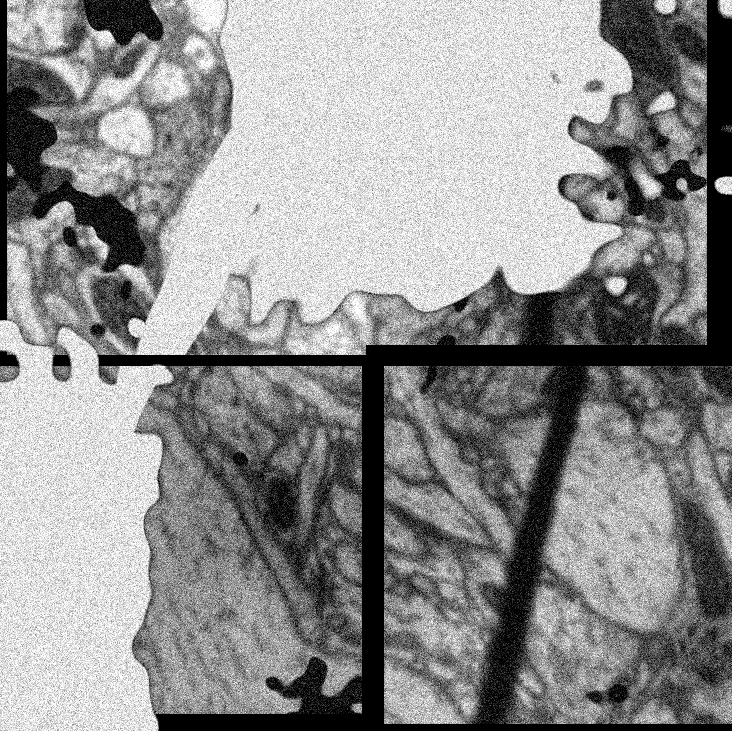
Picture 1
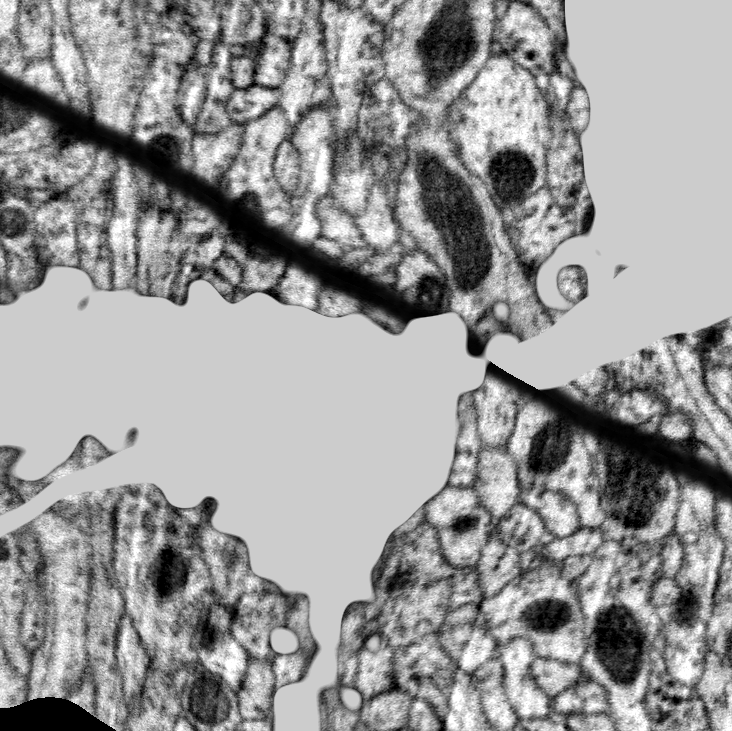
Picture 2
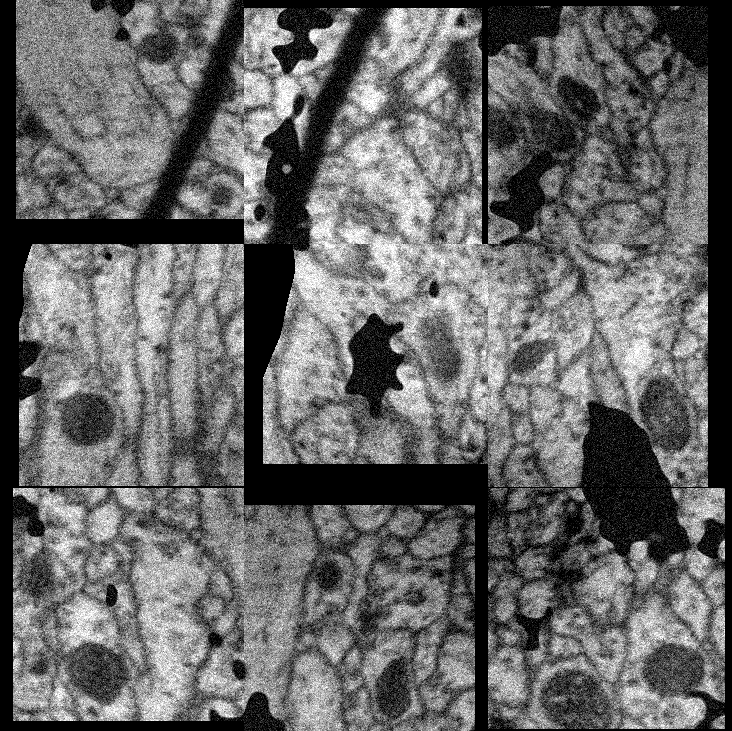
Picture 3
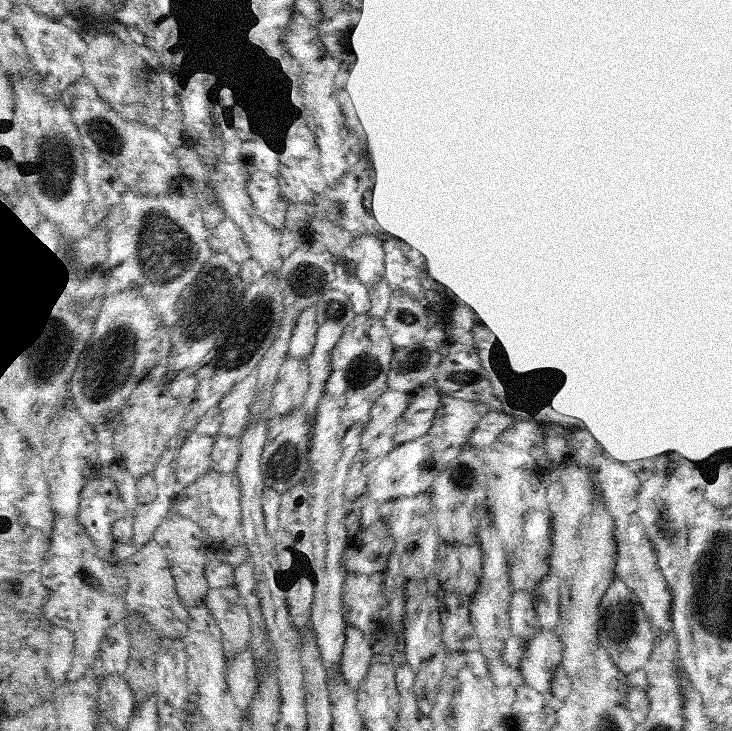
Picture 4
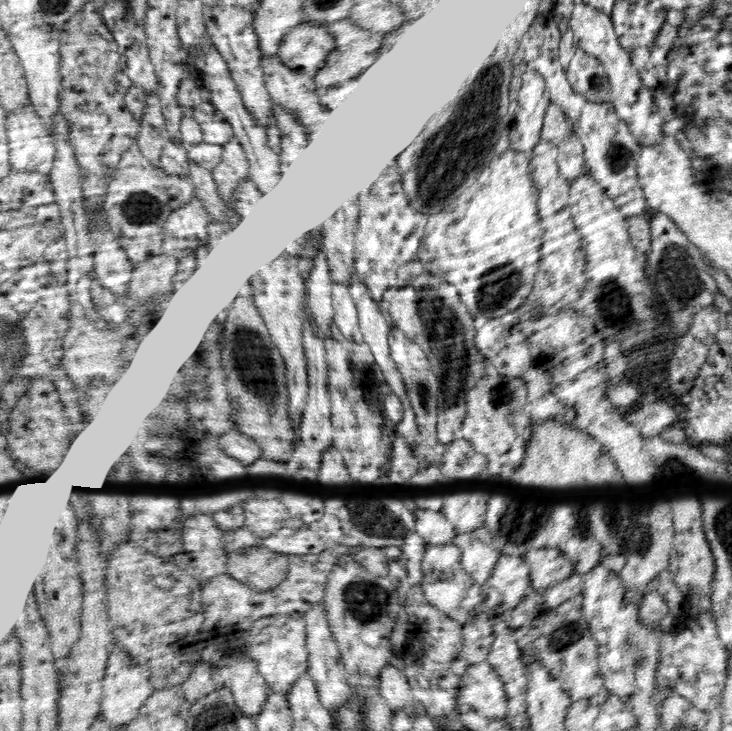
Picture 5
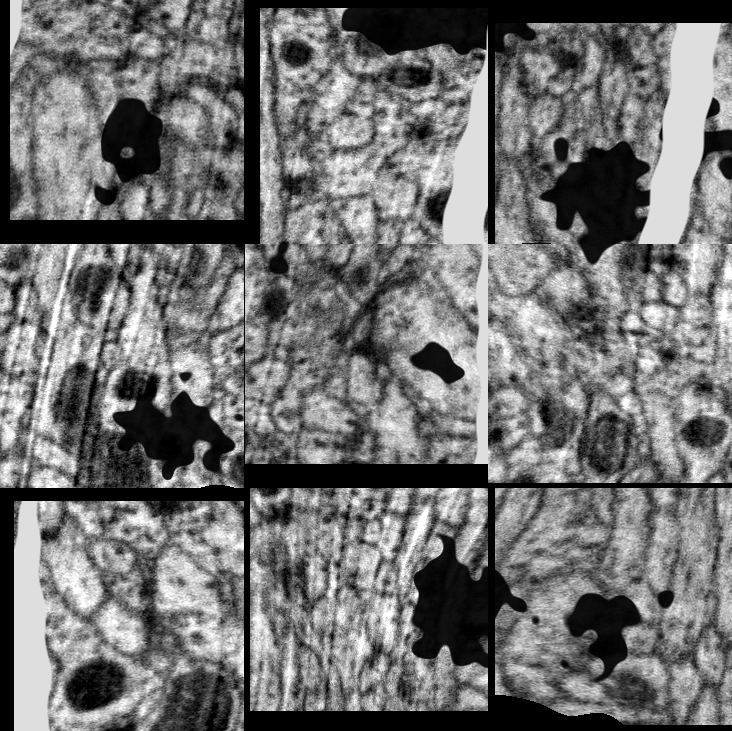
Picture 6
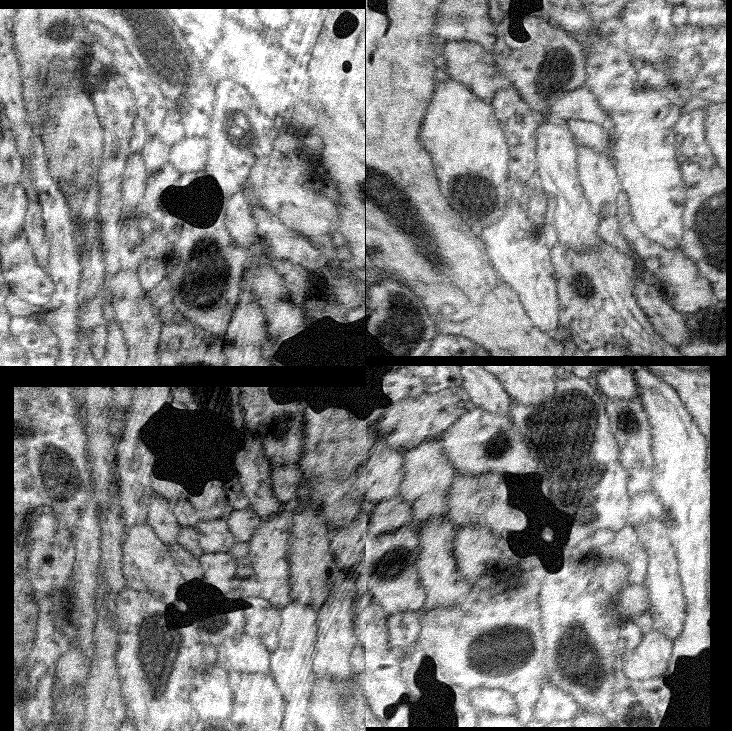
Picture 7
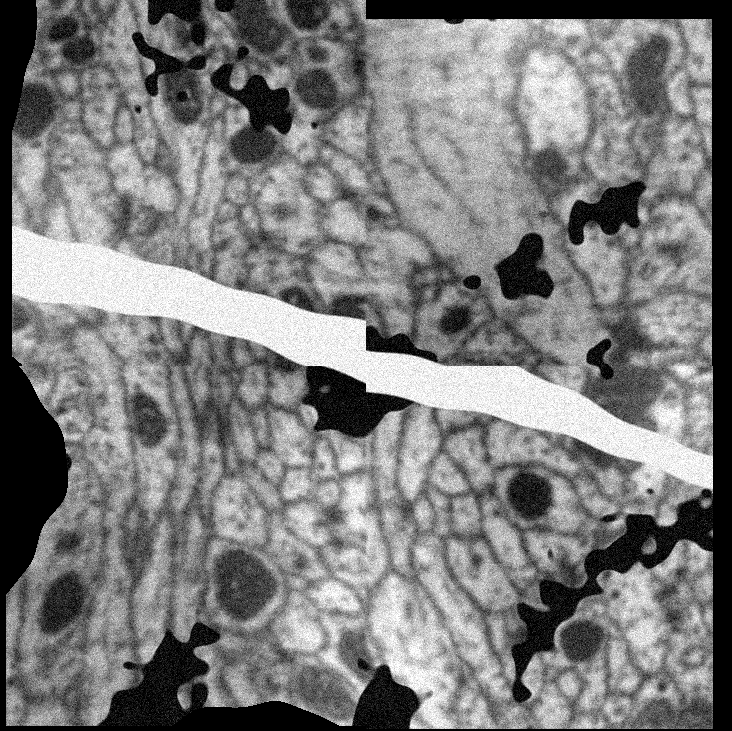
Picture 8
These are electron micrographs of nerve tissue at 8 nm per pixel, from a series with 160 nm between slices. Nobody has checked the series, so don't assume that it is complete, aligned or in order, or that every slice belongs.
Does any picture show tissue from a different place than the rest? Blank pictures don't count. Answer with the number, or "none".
1

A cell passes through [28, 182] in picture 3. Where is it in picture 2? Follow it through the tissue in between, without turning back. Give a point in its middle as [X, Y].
[499, 394]

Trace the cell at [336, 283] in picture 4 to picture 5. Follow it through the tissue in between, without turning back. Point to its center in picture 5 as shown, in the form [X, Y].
[345, 313]

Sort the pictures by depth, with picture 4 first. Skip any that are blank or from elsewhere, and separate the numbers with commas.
4, 6, 5, 2, 7, 8, 3

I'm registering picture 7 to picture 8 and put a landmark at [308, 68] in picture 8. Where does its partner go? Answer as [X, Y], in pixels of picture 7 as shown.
[231, 114]

